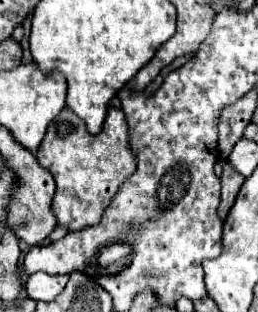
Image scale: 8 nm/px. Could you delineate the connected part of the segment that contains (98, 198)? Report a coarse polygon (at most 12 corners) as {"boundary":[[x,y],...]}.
{"boundary":[[64,107],[36,157],[70,231],[96,225],[136,171],[130,129]]}

